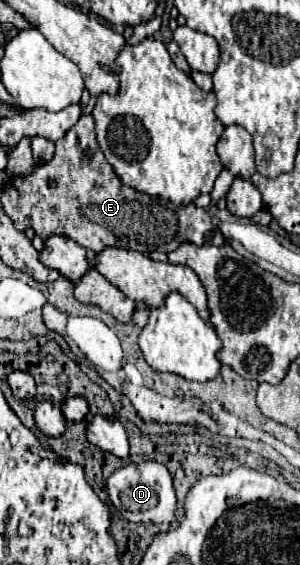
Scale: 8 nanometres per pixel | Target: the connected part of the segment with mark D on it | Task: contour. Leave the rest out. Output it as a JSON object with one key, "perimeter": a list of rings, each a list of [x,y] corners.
{"perimeter":[[[141,462],[141,464],[129,464],[125,468],[119,468],[107,478],[107,492],[115,510],[129,522],[137,522],[137,524],[175,522],[177,496],[173,488],[173,478],[169,470],[159,462]]]}

